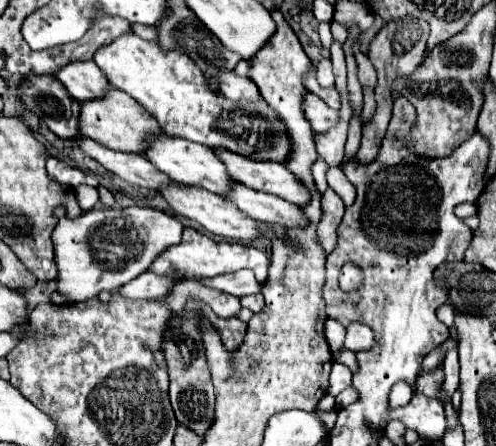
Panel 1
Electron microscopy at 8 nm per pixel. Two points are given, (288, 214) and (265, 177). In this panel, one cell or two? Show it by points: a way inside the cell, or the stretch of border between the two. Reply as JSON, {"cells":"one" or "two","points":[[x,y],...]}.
{"cells":"two","points":[[231,179],[243,183],[247,187],[252,187],[257,191],[278,195],[285,199],[285,201],[290,201],[298,206]]}

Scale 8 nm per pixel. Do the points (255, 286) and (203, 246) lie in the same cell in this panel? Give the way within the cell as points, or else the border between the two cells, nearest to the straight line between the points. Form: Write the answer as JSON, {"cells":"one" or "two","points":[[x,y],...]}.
{"cells":"two","points":[[198,280],[210,279],[217,275],[249,268],[254,271],[255,277],[263,284]]}

